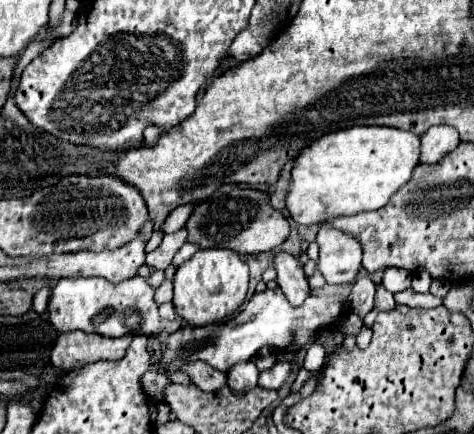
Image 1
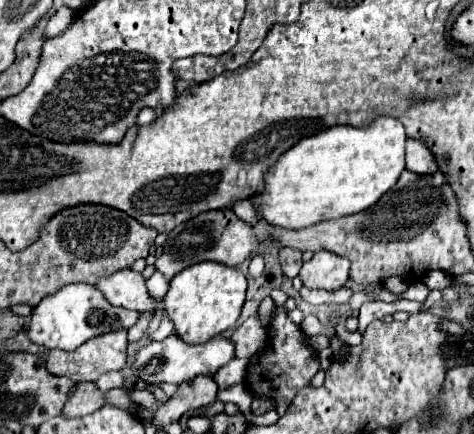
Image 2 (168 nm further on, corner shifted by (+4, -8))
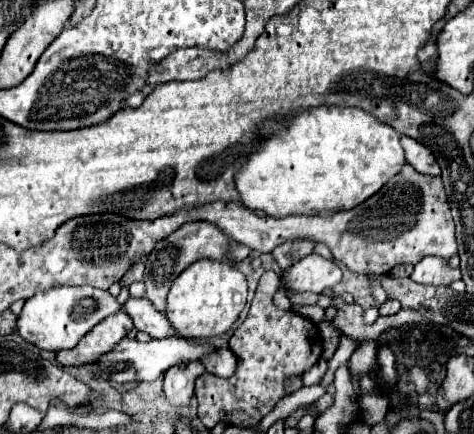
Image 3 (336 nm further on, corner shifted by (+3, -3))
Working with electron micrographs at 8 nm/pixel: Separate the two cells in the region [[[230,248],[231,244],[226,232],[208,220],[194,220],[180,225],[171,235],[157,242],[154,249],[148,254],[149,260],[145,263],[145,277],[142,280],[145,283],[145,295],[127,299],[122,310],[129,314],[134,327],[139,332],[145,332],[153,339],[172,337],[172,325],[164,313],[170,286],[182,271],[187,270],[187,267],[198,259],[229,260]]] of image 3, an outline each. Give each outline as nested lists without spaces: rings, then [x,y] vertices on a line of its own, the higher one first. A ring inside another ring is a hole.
[[[194,220],[180,225],[171,235],[157,242],[148,254],[149,260],[145,263],[145,277],[142,280],[145,283],[145,299],[151,301],[155,310],[164,313],[170,286],[182,271],[187,270],[187,267],[198,259],[229,260],[230,248],[231,244],[226,232],[208,220]]]
[[[145,296],[129,298],[122,306],[122,310],[129,314],[134,327],[139,332],[145,332],[153,339],[165,339],[171,336],[172,325],[165,313],[155,310],[150,300]]]

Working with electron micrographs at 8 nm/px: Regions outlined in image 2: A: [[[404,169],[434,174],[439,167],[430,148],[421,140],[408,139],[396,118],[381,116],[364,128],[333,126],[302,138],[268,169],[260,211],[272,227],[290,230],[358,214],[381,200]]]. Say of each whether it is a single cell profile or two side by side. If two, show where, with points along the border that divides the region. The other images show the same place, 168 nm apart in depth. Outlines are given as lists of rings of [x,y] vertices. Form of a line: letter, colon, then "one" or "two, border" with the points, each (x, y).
A: two, border (409, 139), (405, 142), (404, 146), (404, 164), (406, 168)

